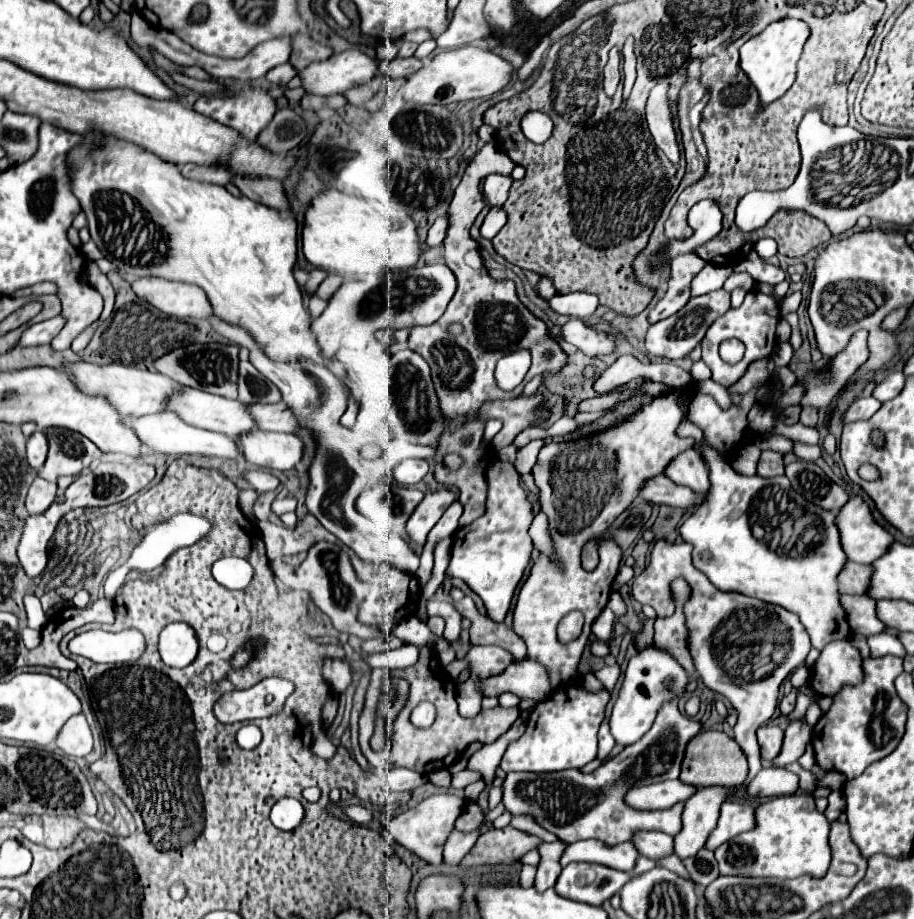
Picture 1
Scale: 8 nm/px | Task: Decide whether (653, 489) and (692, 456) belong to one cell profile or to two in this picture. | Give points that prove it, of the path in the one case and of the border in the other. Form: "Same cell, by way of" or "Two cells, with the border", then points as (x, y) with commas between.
Two cells, with the border (664, 474), (670, 480), (672, 480), (672, 482), (675, 482), (676, 484), (682, 486), (687, 486), (688, 488), (691, 488), (694, 492), (707, 493)

